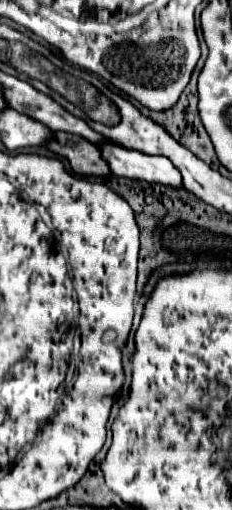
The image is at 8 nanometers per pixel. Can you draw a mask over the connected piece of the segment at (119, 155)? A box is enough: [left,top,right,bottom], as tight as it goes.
[101,145,181,187]

